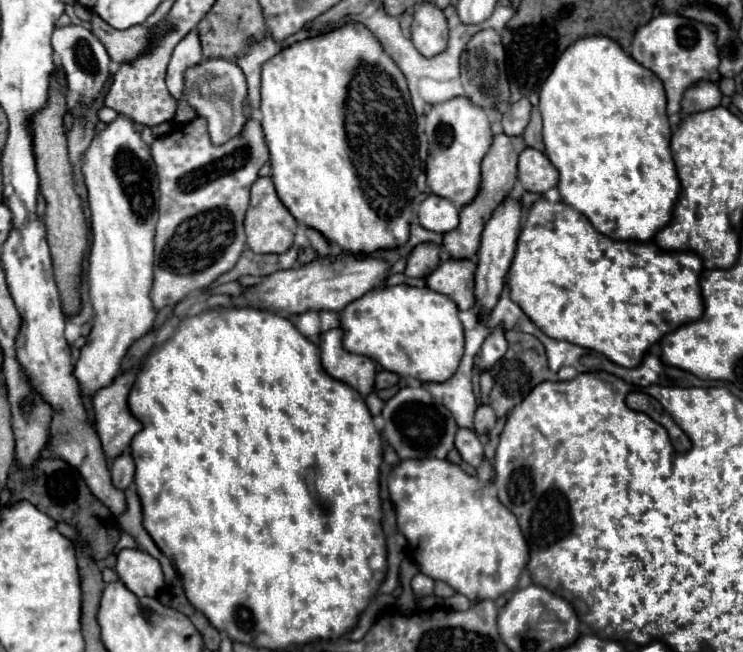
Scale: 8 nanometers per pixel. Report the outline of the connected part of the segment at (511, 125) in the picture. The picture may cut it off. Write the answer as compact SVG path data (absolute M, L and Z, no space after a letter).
M522 97L520 101L512 103L504 115L502 115L502 127L504 127L504 133L514 137L514 135L522 135L528 121L530 121L530 111L532 111L532 105L526 97Z

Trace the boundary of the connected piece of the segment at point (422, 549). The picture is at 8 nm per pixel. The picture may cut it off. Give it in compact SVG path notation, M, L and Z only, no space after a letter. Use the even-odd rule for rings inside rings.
M448 459L436 461L400 461L392 467L388 477L388 491L396 511L398 531L406 537L408 547L418 563L418 569L438 581L448 583L456 593L474 599L496 599L518 585L520 573L528 563L528 545L520 533L518 521L504 505L500 505L494 491L476 477L464 473Z

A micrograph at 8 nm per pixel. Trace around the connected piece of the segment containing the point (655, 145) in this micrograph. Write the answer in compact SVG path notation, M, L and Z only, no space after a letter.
M606 35L580 37L556 59L552 73L540 87L538 109L544 123L546 155L560 173L562 201L586 215L596 231L618 241L650 241L670 223L680 181L670 155L672 129L666 115L664 87L650 69L636 63Z

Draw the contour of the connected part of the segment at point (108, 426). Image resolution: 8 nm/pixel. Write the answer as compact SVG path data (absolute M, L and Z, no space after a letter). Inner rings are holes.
M130 371L130 373L124 373L124 375L118 375L108 387L96 391L92 395L92 409L94 409L94 421L96 421L96 431L98 431L98 437L102 441L102 451L108 459L114 459L118 457L132 441L132 437L142 429L140 421L136 417L128 417L128 405L126 405L126 399L128 399L128 391L132 387L136 379L136 371Z

